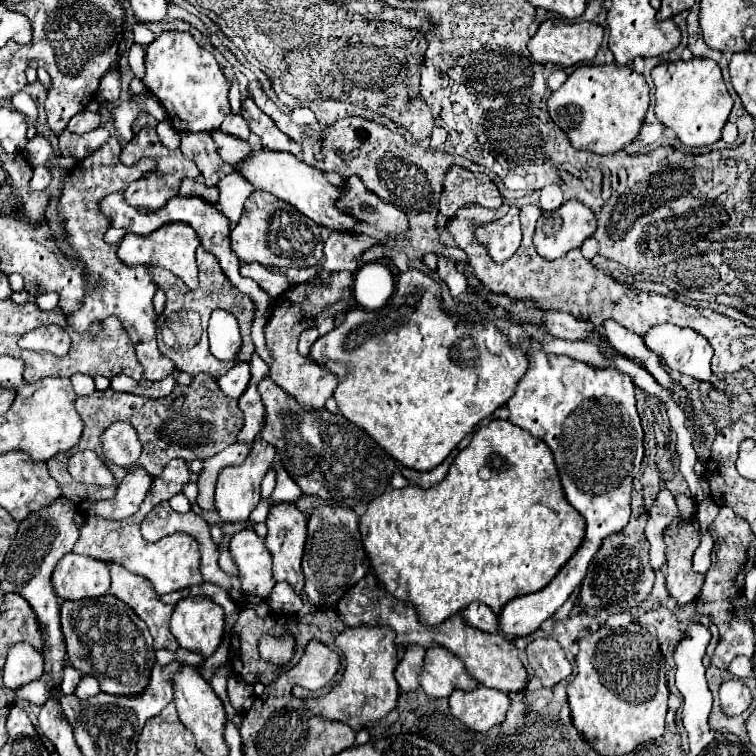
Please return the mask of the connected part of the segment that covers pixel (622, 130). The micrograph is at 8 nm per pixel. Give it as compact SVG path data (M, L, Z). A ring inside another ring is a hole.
M580 65L548 99L548 113L578 151L608 155L636 139L650 105L646 79L630 65Z

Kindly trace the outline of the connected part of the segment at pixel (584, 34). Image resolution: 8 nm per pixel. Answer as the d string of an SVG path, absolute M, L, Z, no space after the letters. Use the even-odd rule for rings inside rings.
M546 19L540 25L540 29L536 31L536 35L530 39L528 49L536 63L542 63L542 65L552 63L552 65L562 65L562 67L572 67L578 63L592 61L594 55L598 53L602 37L604 37L604 29L596 23L568 23L564 19Z

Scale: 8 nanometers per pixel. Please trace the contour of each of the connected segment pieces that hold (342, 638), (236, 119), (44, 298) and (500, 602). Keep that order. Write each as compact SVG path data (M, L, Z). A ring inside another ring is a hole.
M382 625L382 627L346 627L334 641L336 647L346 655L346 671L344 671L342 679L330 689L328 695L322 695L318 699L304 699L306 709L312 715L318 715L322 719L346 723L354 731L362 729L368 721L378 721L378 719L386 717L396 707L398 693L400 693L398 683L394 679L394 669L398 665L398 649L396 649L394 639L396 639L396 633L388 625Z
M234 113L224 117L224 123L220 125L220 131L228 133L228 135L234 135L238 139L248 139L248 135L250 135L246 119L240 117L240 115L234 115Z
M42 293L36 297L36 305L40 309L54 309L58 305L58 295L56 293Z
M494 419L486 427L476 429L470 443L456 455L456 459L450 465L450 471L444 477L444 481L440 481L438 485L434 485L430 489L420 489L416 485L408 485L404 489L388 489L388 491L384 491L384 495L376 497L368 505L368 511L360 517L362 543L366 547L366 553L368 553L370 561L372 561L376 577L384 583L384 587L386 587L386 591L390 595L394 595L400 601L408 599L410 603L414 603L420 619L424 623L428 623L428 625L442 623L450 615L454 615L454 613L462 611L464 607L468 607L468 603L472 603L472 601L482 601L494 613L498 613L510 599L544 589L556 577L556 573L568 563L568 559L578 551L578 547L584 541L584 531L586 531L584 517L574 507L570 507L570 503L564 497L560 475L558 475L558 469L556 469L554 455L552 455L550 447L544 441L532 437L528 431L516 427L510 421L502 421L502 419Z

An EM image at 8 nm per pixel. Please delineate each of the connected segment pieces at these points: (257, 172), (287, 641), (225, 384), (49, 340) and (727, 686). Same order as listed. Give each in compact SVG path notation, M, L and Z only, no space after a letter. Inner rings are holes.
M256 151L250 155L250 159L246 159L244 163L240 163L240 167L236 167L236 171L240 171L256 189L268 191L272 195L276 195L278 199L284 199L286 203L294 205L298 211L302 211L306 217L310 217L316 225L326 227L330 231L352 231L356 233L356 225L358 219L354 219L350 213L342 211L338 207L338 199L340 199L340 189L336 185L332 185L322 171L306 165L304 161L298 161L294 155L282 153L282 151Z
M289 632L282 637L264 634L258 643L258 651L260 657L264 657L264 661L286 667L294 657L294 637Z
M240 363L240 365L232 367L232 371L228 371L224 377L218 377L216 383L224 391L224 395L240 397L248 387L250 377L252 377L250 375L250 365L248 363Z
M44 325L20 337L18 345L22 349L48 351L56 357L64 357L70 349L70 335L62 327Z
M730 679L720 685L720 701L726 715L740 715L750 707L752 696L740 679Z

